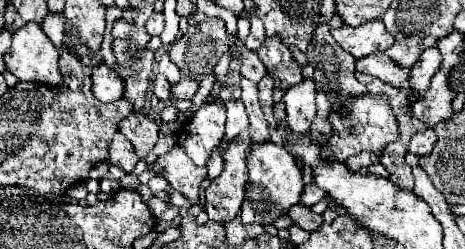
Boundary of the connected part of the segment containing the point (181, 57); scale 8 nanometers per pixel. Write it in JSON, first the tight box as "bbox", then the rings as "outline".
{"bbox":[168,17,230,81],"outline":[[[206,17],[202,23],[188,27],[188,31],[170,43],[168,55],[184,77],[202,81],[214,73],[218,59],[230,49],[222,19]]]}

